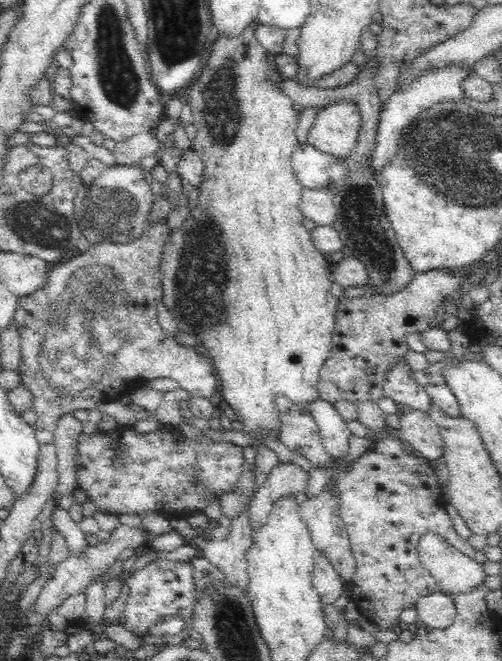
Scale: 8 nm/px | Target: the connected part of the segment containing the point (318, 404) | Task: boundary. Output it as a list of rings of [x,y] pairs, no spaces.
[[[320,398],[305,402],[305,407],[314,415],[321,436],[322,448],[332,462],[343,459],[348,452],[350,430],[346,427],[341,414],[331,405]]]

